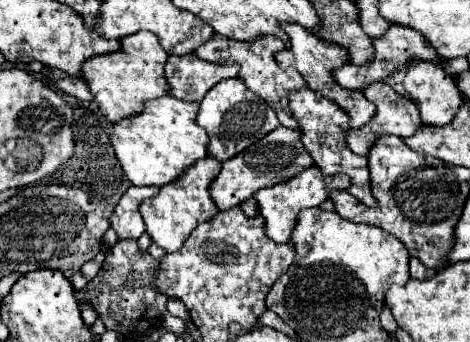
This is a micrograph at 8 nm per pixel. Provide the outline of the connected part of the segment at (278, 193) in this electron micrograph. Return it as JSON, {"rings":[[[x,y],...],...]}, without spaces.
{"rings":[[[318,174],[318,180],[314,182],[314,178],[310,178],[308,182],[302,178],[292,178],[284,184],[278,184],[274,188],[264,188],[260,192],[254,194],[254,198],[258,200],[258,206],[260,206],[260,216],[264,216],[266,220],[266,234],[274,240],[274,242],[280,242],[280,244],[286,244],[290,242],[290,236],[294,232],[294,224],[298,220],[298,212],[304,210],[304,208],[314,208],[314,206],[320,206],[324,200],[330,198],[330,194],[334,190],[326,190],[326,198],[314,198],[318,196],[322,190],[322,178]]]}

